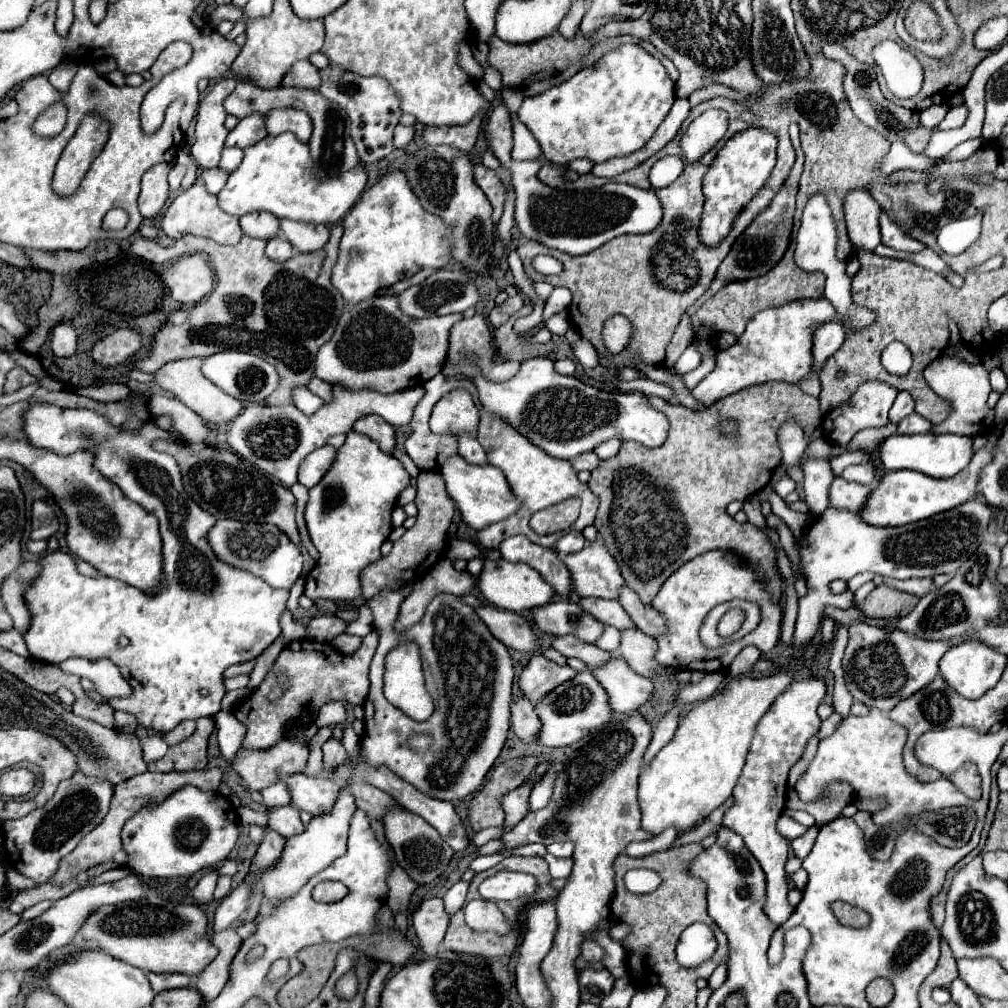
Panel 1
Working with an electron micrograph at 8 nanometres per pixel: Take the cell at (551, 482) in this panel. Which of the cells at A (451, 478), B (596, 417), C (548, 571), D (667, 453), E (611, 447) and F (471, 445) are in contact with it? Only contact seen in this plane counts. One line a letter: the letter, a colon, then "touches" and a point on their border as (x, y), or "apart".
A: touches (512, 491)
B: touches (525, 435)
C: touches (528, 539)
D: touches (597, 498)
E: apart
F: touches (484, 450)

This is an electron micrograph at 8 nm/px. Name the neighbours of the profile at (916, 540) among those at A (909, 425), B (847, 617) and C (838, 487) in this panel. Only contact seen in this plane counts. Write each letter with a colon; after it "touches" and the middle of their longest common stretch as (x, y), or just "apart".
A: apart
B: touches (836, 606)
C: touches (843, 509)

